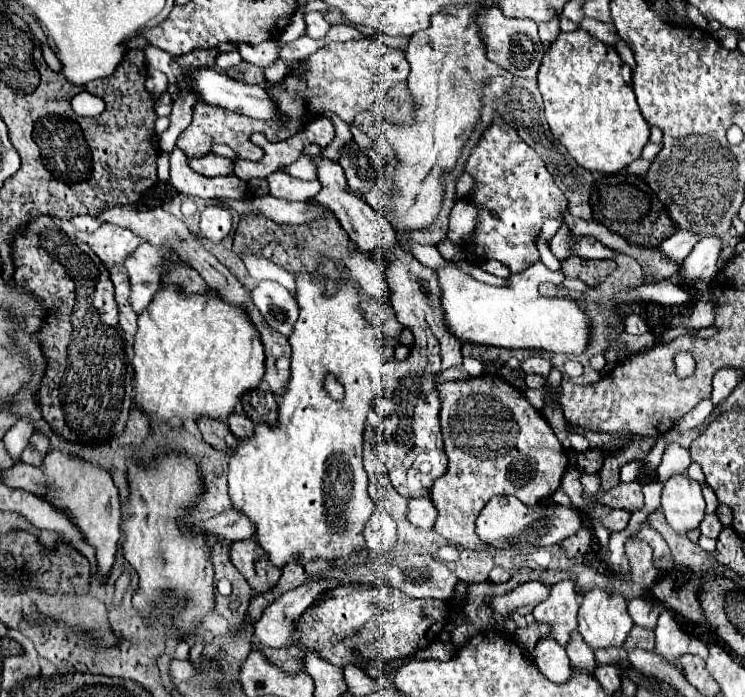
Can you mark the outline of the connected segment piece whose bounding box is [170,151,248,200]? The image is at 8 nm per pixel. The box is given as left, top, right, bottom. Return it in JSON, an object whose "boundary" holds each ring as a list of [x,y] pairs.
{"boundary":[[[172,151],[170,154],[170,182],[176,190],[204,200],[210,200],[210,198],[246,200],[248,198],[244,180],[236,178],[234,174],[216,176],[216,178],[200,176],[188,168],[187,156],[183,151]]]}

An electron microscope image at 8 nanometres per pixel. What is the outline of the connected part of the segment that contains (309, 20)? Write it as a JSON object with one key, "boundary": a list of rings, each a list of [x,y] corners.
{"boundary":[[[308,12],[306,14],[306,34],[310,38],[324,38],[330,30],[330,24],[324,20],[324,12]]]}

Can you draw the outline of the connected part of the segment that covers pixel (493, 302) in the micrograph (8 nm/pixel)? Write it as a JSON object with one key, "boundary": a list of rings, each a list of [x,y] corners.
{"boundary":[[[542,262],[524,272],[510,274],[506,286],[490,286],[460,272],[454,264],[438,268],[442,308],[450,332],[462,342],[490,344],[498,348],[532,348],[562,354],[582,354],[590,346],[590,318],[570,294],[542,296],[536,284],[536,270]]]}

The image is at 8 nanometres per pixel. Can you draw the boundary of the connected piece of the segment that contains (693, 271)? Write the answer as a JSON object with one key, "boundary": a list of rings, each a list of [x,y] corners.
{"boundary":[[[702,238],[694,250],[690,252],[690,256],[684,260],[684,266],[680,270],[680,274],[686,280],[714,280],[718,274],[716,268],[716,260],[720,258],[720,252],[724,248],[724,238]]]}

